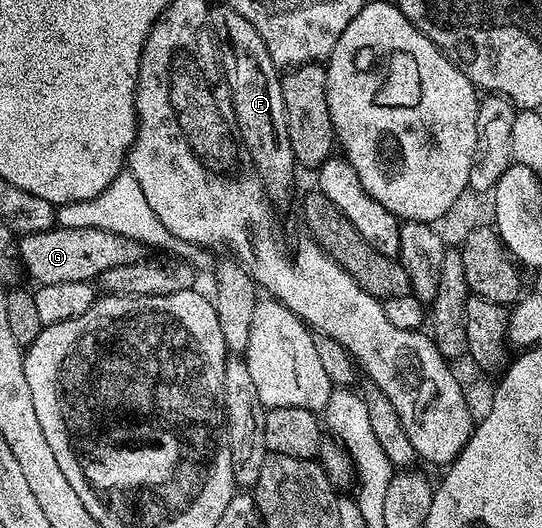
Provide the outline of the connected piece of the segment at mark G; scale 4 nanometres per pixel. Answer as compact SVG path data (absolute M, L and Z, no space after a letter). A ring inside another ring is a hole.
M55 225L42 232L24 234L17 243L17 254L35 283L58 284L59 281L96 280L115 265L127 265L143 258L142 244L123 237L119 233L107 233L103 229L75 229Z

